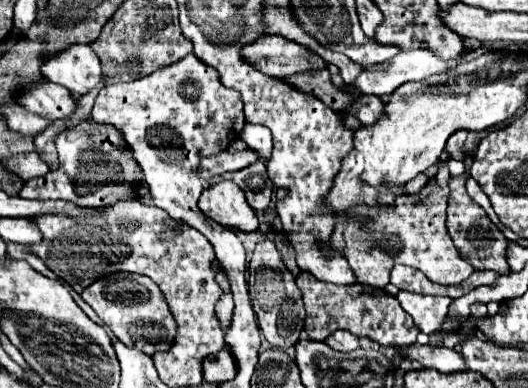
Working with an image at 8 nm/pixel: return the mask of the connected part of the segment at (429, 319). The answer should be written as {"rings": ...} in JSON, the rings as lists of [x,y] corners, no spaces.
{"rings":[[[397,292],[401,308],[413,318],[415,326],[425,332],[433,334],[437,328],[441,328],[447,310],[451,306],[451,298],[447,296],[425,296],[425,294],[415,294],[415,292]]]}

